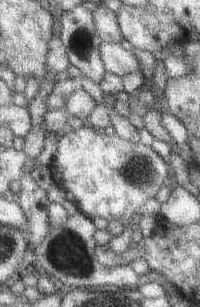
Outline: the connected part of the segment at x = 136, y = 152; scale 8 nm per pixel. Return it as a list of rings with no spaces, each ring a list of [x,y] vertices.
[[[91,128],[68,129],[68,132],[59,137],[53,146],[55,146],[55,152],[53,152],[48,165],[51,170],[53,184],[65,191],[68,199],[82,216],[89,218],[93,216],[102,217],[109,224],[111,220],[117,220],[120,230],[127,227],[132,232],[133,228],[137,228],[137,220],[131,218],[133,212],[142,202],[148,198],[154,198],[161,186],[164,185],[163,180],[168,174],[167,164],[150,146],[141,143],[133,144],[133,142],[123,140],[113,134],[111,136],[104,133],[97,134]]]

